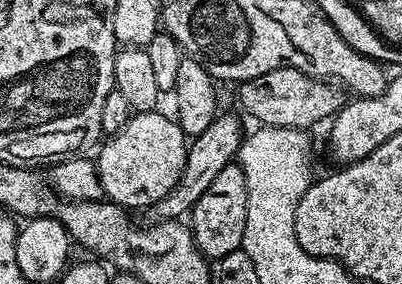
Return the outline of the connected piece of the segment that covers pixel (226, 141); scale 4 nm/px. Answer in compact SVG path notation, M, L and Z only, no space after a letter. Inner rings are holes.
M219 114L214 117L214 121L204 130L204 134L193 137L189 141L188 151L186 153L186 169L182 172L180 182L171 192L164 194L156 206L158 220L182 220L189 217L193 212L196 202L200 202L200 194L208 190L208 186L239 155L240 149L244 143L242 137L242 124L234 116L225 116Z

